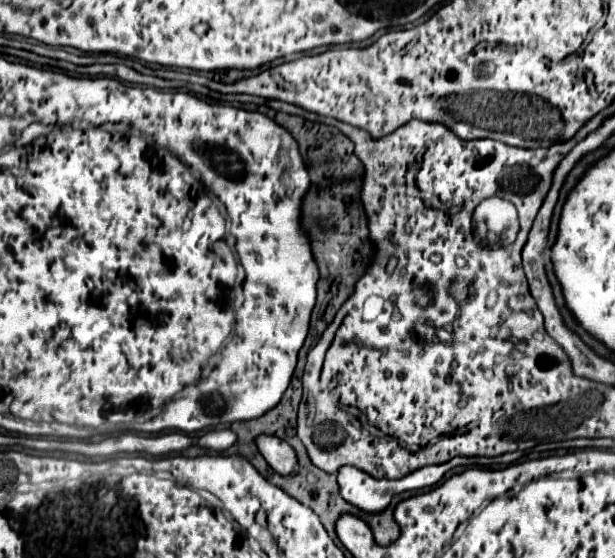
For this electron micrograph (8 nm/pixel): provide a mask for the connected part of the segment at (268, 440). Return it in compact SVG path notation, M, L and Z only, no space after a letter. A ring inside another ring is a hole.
M260 435L258 437L258 449L264 455L264 459L268 461L268 465L280 473L280 475L294 475L296 473L296 451L282 439L278 437L268 437L268 435Z

